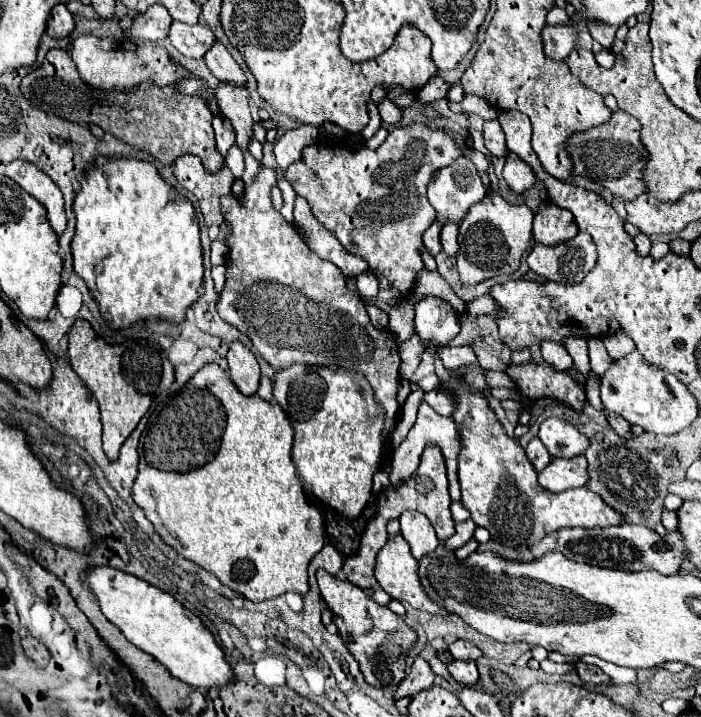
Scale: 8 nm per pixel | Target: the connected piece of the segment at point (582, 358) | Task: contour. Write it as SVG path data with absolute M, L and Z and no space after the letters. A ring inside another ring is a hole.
M566 337L566 339L562 339L562 345L574 359L574 367L578 367L584 375L588 375L588 371L590 371L588 341L584 337Z

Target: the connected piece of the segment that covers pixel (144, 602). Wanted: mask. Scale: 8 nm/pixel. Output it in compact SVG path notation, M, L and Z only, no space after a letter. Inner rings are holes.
M96 567L86 571L90 589L100 599L100 609L110 623L114 623L124 637L138 649L160 661L172 677L198 687L224 687L232 683L234 671L226 661L226 653L216 643L212 631L208 631L198 615L184 609L172 595L158 587L112 567Z

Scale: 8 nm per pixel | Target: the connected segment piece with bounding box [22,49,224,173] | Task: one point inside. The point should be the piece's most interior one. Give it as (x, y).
(163, 121)

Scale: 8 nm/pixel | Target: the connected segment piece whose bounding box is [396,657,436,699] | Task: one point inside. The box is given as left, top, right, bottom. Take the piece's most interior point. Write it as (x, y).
(421, 677)

